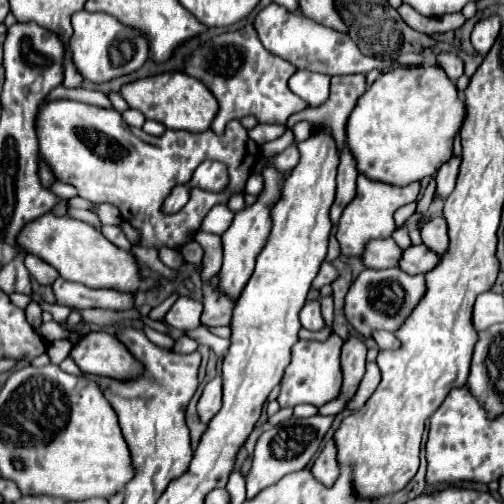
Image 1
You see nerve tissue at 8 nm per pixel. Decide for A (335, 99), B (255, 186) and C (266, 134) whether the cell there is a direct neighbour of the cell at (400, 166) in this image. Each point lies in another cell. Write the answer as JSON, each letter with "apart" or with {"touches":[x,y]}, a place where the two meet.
{"A":{"touches":[351,113]},"B":"apart","C":"apart"}

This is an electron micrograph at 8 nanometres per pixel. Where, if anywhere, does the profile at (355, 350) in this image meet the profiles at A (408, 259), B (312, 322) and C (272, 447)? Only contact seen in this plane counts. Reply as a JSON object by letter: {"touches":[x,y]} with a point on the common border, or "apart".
{"A":"apart","B":"apart","C":{"touches":[326,415]}}

